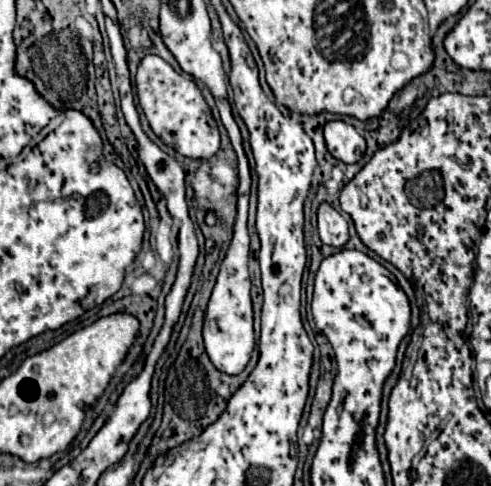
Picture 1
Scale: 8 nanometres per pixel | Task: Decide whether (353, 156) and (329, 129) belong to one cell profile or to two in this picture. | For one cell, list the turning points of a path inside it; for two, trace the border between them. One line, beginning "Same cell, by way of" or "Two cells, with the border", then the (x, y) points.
Same cell, by way of (349, 155)

